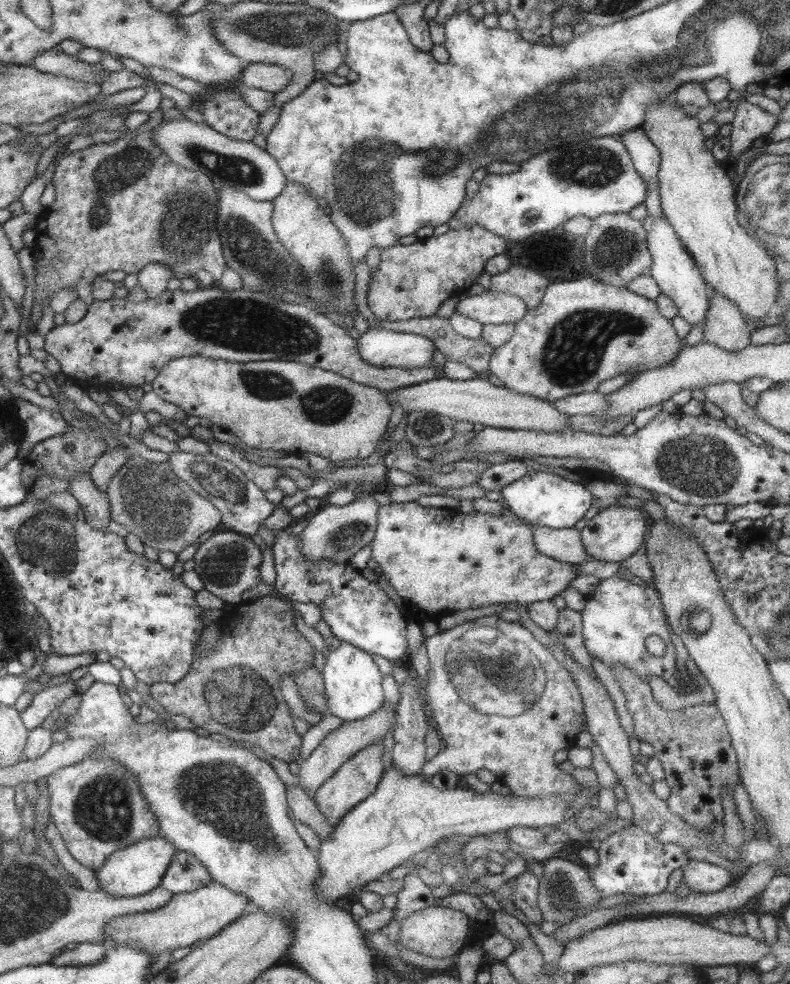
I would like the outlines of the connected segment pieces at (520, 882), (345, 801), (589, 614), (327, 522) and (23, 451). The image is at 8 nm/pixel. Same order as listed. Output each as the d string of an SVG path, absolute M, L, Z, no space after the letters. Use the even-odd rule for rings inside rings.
M525 870L505 883L511 891L510 898L514 907L521 910L529 921L541 922L542 916L537 906L538 877Z
M381 740L374 742L371 746L366 746L349 760L342 762L342 765L315 791L312 801L327 823L337 824L353 806L375 790L384 771L381 749Z
M610 577L600 580L597 588L585 595L585 599L585 608L581 610L580 616L582 641L588 656L598 658L609 669L615 665L627 667L639 675L641 681L647 682L651 676L657 676L665 683L671 681L676 670L675 648L669 639L658 593L653 588L643 588L627 580ZM651 634L659 636L666 644L662 657L654 657L645 650L643 640Z
M360 493L348 504L329 505L316 508L307 515L307 526L297 534L297 550L309 562L347 562L357 550L371 543L375 528L377 527L377 511L379 504L373 499L371 493Z
M18 398L12 402L23 427L22 439L18 441L16 452L19 459L24 458L37 442L63 434L69 426L59 411L50 411L49 408L41 408Z

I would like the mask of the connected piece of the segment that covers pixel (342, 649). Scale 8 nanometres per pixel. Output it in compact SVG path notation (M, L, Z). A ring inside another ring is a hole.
M340 641L340 645L329 650L321 675L328 706L326 711L345 722L369 716L385 702L381 688L382 674L373 663L372 655L352 644Z

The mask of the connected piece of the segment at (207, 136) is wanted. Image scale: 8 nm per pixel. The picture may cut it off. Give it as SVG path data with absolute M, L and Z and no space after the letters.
M155 115L151 122L157 126L153 132L154 145L160 148L170 162L181 168L200 172L216 188L229 186L252 200L272 202L289 183L273 156L256 144L227 138L205 124L197 124L185 118L163 120L158 117Z

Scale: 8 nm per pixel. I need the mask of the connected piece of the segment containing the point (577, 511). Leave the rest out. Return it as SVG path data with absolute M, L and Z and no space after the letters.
M533 470L515 482L506 484L500 490L500 494L503 507L509 508L522 523L528 527L543 526L549 529L573 528L594 500L590 490L581 482Z

